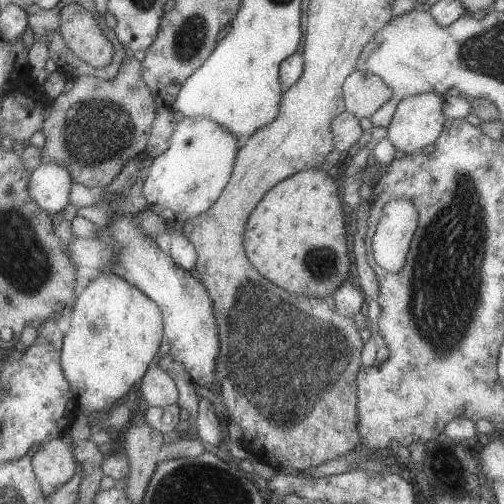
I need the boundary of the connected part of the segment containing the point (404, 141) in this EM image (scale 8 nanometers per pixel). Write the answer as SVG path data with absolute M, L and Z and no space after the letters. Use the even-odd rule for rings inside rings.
M419 93L399 100L391 122L386 126L386 137L396 150L401 150L409 155L420 152L422 148L433 144L443 130L444 117L441 104L442 95L437 93Z

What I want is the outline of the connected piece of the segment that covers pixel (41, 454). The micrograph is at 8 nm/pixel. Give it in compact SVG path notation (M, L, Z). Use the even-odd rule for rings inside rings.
M68 434L40 443L30 458L45 499L55 492L56 487L65 484L78 468L71 454L71 437Z

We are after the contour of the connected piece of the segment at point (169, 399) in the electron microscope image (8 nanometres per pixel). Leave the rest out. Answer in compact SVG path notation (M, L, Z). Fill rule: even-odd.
M149 366L138 387L141 398L147 406L166 408L178 399L178 390L173 378L159 366Z

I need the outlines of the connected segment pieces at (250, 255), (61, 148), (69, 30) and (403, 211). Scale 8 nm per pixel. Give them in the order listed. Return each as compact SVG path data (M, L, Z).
M315 167L293 173L267 190L249 214L243 233L245 256L265 280L291 294L317 298L332 295L337 286L348 278L349 260L343 224L345 213L339 201L337 183L327 176L327 172Z
M128 53L121 61L121 66L119 66L119 70L117 71L115 78L111 78L111 80L101 80L96 79L95 77L79 75L78 77L74 77L73 86L71 86L71 89L68 92L62 92L52 100L51 108L49 108L49 116L44 117L42 124L41 131L43 132L45 140L40 149L40 161L43 162L43 164L45 164L45 162L54 162L55 164L65 167L71 173L70 177L72 178L72 182L82 183L89 189L94 186L97 186L99 189L103 189L107 186L107 184L109 184L109 182L111 182L111 180L113 180L113 178L115 178L115 176L117 176L117 172L119 172L119 170L127 164L127 160L129 160L129 158L143 156L147 138L149 138L149 130L151 130L154 118L155 101L151 94L151 90L147 88L147 85L141 78L141 62L139 62L139 60L137 60L132 54Z
M68 4L59 11L59 32L66 47L85 64L99 68L111 58L113 46L91 11L78 4Z
M406 198L383 206L371 246L375 262L385 273L397 274L403 268L417 223L417 211Z

